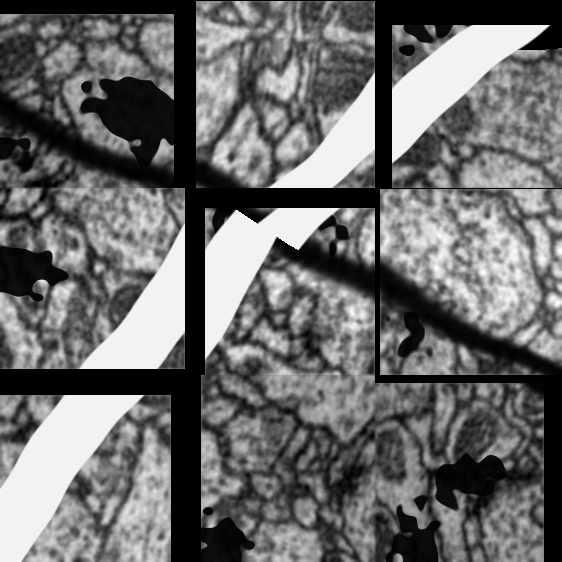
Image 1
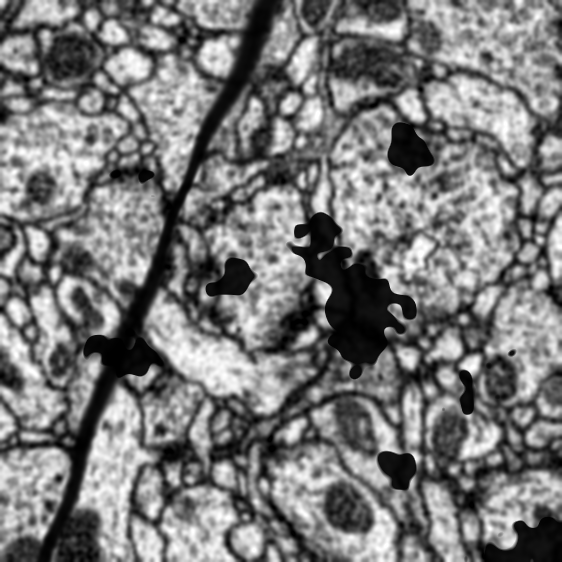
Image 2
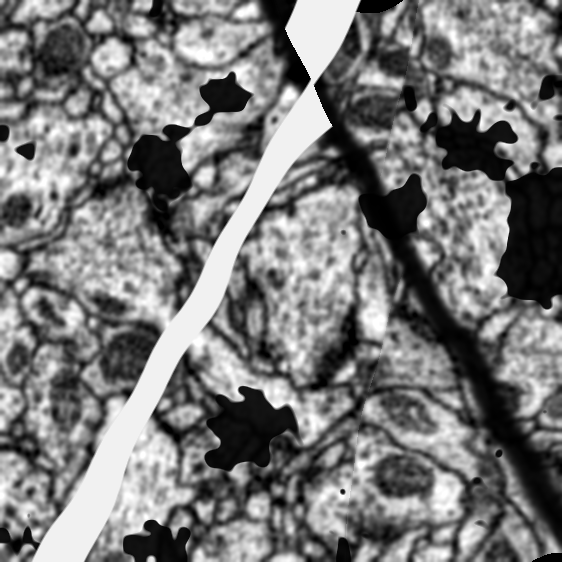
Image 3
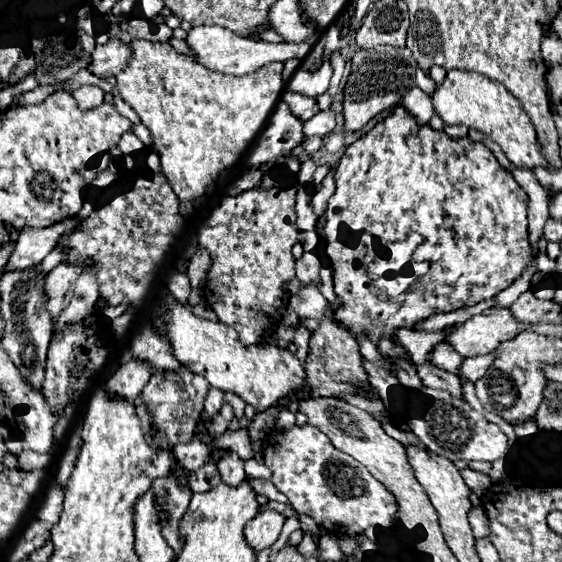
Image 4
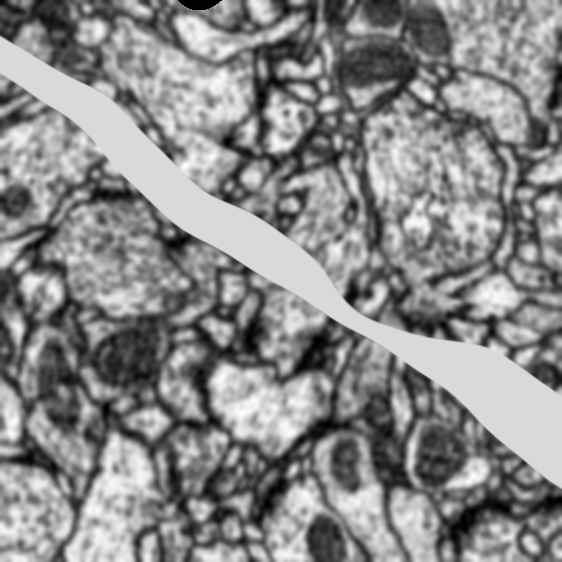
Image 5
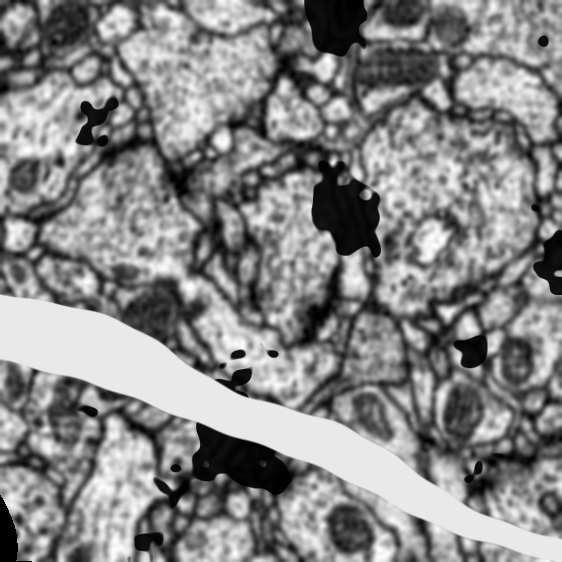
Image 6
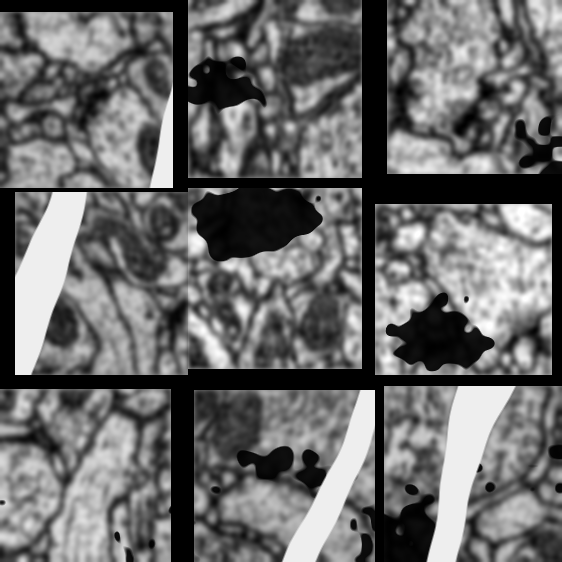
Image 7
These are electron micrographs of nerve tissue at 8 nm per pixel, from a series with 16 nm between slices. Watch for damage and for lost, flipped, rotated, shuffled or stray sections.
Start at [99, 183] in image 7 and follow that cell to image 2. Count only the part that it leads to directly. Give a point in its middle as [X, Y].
[248, 542]

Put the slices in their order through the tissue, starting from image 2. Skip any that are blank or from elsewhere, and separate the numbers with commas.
2, 3, 6, 1, 4, 5, 7

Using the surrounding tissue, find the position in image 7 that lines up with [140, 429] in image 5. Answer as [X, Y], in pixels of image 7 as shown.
[140, 407]

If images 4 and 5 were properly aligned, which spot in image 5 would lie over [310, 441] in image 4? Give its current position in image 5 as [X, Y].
[306, 498]

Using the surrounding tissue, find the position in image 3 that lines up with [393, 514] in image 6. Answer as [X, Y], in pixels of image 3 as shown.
[458, 460]

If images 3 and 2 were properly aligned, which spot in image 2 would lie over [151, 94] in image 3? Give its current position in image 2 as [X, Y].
[171, 102]

